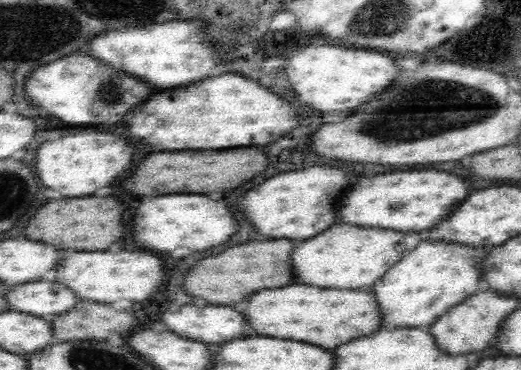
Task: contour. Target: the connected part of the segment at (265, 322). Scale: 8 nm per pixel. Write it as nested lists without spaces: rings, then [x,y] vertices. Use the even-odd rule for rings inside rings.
[[[290,285],[280,289],[264,289],[246,297],[238,303],[243,320],[256,335],[290,339],[310,343],[330,351],[350,340],[378,331],[379,312],[373,290],[348,291],[340,289],[318,289],[306,285]]]

